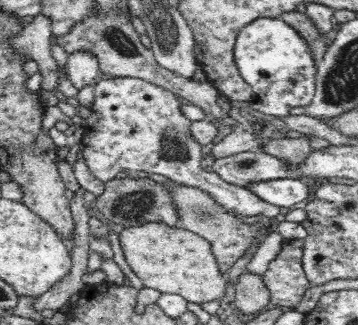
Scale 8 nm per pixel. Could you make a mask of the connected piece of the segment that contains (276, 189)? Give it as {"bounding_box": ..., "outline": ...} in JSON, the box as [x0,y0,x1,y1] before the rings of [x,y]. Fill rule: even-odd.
{"bounding_box":[248,178,310,208],"outline":[[[290,178],[252,184],[248,189],[262,197],[262,199],[282,208],[304,202],[310,196],[310,186],[306,183],[306,180]]]}

